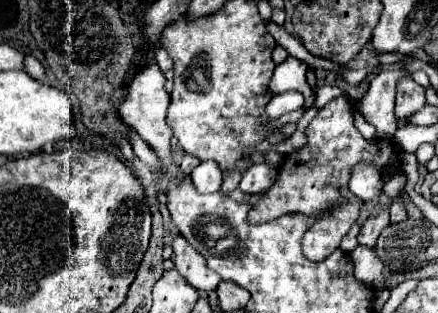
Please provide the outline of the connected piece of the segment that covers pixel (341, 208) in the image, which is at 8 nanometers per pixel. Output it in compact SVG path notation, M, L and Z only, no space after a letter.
M334 98L324 108L318 110L314 120L306 128L306 144L284 156L278 166L278 176L268 192L260 194L260 200L248 212L250 224L270 222L284 214L308 214L316 218L310 230L302 238L302 252L308 260L326 260L338 246L342 236L356 224L362 200L354 196L348 188L352 170L356 164L374 166L382 176L392 176L402 164L402 148L388 138L378 138L368 142L354 126L352 104L346 98Z

